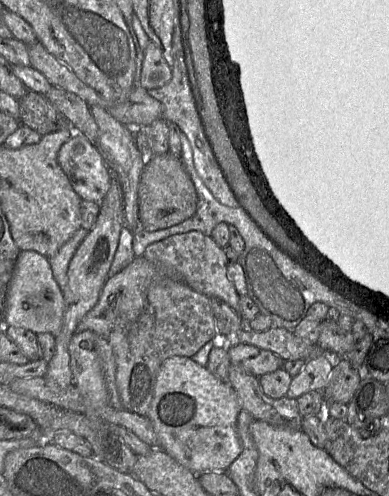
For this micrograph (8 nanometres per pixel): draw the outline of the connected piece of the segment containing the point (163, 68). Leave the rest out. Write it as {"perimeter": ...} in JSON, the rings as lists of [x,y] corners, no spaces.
{"perimeter":[[[149,41],[145,49],[139,85],[146,90],[166,85],[172,77],[172,69],[166,62],[160,48]]]}

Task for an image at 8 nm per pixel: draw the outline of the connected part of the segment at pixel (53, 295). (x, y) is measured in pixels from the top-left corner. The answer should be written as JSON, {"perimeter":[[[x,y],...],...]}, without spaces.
{"perimeter":[[[33,250],[20,251],[11,276],[3,312],[4,327],[17,326],[35,334],[60,333],[64,318],[63,293],[54,279],[48,258]]]}

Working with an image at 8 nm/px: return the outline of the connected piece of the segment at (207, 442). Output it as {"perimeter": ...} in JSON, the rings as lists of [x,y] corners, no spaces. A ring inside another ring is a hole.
{"perimeter":[[[173,356],[160,367],[148,418],[162,450],[200,475],[226,472],[242,452],[237,432],[241,410],[237,394],[228,381],[218,379],[191,357]]]}

